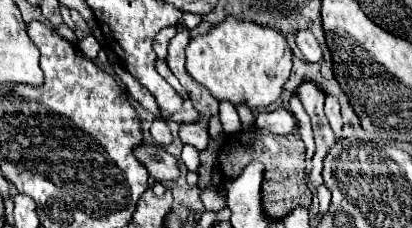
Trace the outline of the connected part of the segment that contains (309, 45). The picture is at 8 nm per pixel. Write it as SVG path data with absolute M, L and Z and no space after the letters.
M300 31L300 33L296 33L296 45L298 45L298 49L302 51L302 55L304 55L306 61L310 61L310 63L320 61L320 57L322 57L320 45L318 45L318 41L314 39L314 35L312 35L310 31Z

